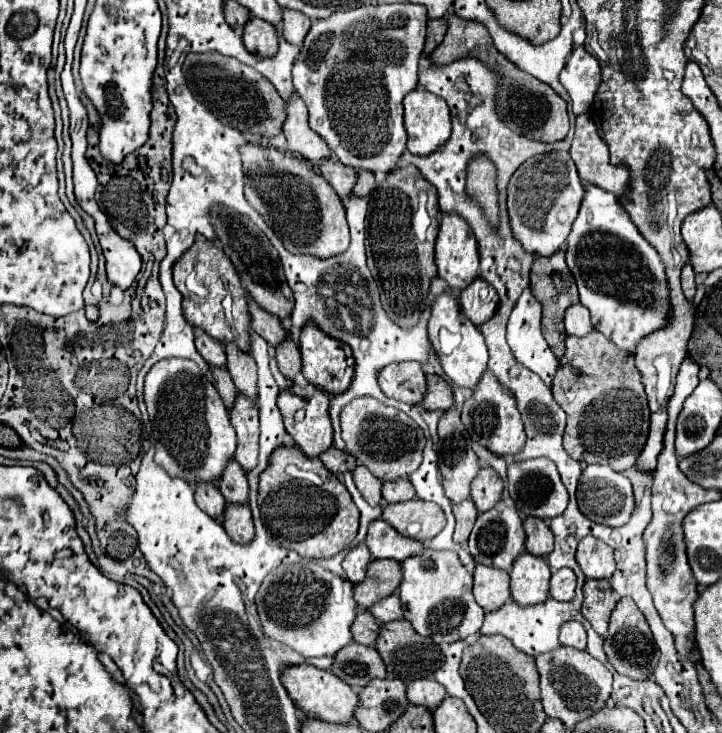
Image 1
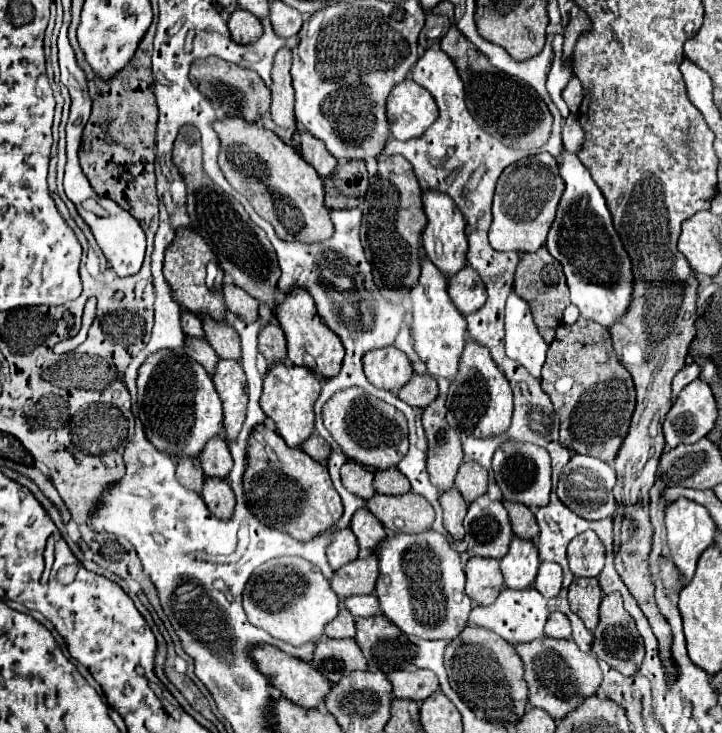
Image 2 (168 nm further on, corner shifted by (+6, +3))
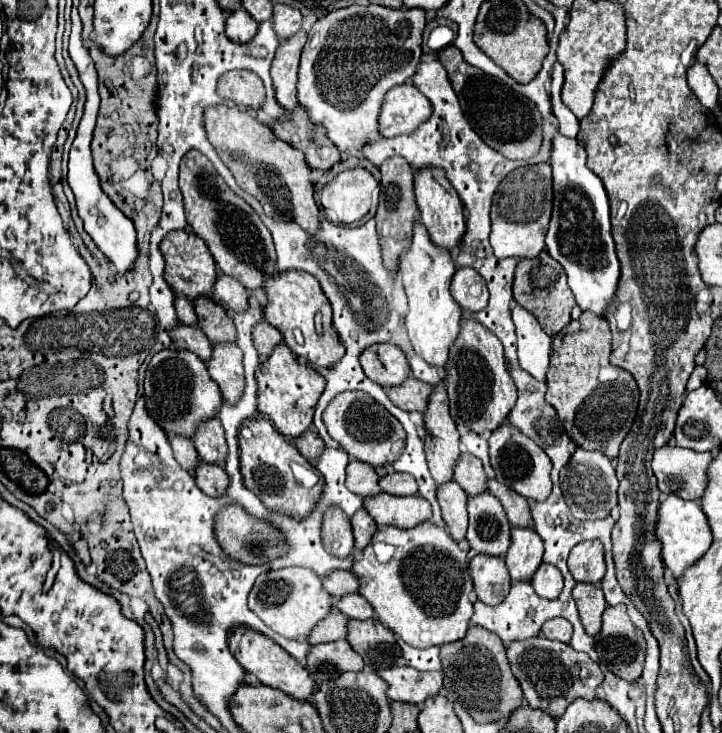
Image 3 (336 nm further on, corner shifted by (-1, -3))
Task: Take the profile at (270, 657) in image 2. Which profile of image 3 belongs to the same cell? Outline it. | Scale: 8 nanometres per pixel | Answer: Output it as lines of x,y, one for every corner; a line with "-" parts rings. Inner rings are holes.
236,626
232,632
230,632
230,638
228,638
228,648
232,652
232,656
240,662
240,666
254,674
262,684
266,686
272,686
272,688
278,688
278,690
284,690
286,694
294,696
294,698
300,698
300,700
308,700
316,688
314,680
310,678
308,670
304,666
300,666
286,650
282,650
282,646
278,646
274,640
270,640
268,636
260,634
260,632
252,632
250,628
246,626

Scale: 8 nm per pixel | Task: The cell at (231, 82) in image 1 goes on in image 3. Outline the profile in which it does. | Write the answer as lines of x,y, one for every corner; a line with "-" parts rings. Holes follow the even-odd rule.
232,70
218,80
218,94
242,108
260,108
264,104
264,84
250,70

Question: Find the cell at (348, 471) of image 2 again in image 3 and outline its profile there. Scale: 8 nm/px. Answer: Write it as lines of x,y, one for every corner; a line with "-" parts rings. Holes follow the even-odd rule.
350,460
348,468
346,468
346,486
348,486
348,490
352,490
354,494
358,494
362,498
376,496
380,492
378,474
374,472
374,468
370,464
364,464
358,460

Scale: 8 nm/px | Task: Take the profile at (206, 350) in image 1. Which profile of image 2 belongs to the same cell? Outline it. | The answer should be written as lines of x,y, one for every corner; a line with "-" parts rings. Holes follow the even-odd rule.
183,310
183,316
181,316
181,326
183,326
185,336
191,336
191,338
205,338
203,324
201,324
201,318
199,318
197,314

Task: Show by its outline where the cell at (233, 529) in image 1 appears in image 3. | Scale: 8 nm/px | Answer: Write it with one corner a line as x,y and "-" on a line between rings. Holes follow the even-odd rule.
200,460
198,470
194,470
194,478
196,478
196,484
200,486
200,490
206,492
208,496
220,496
228,488
228,476
226,476
224,468
220,468
218,464
208,464
208,462

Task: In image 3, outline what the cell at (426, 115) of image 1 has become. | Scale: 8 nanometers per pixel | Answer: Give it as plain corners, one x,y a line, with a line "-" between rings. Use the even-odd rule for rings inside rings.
406,82
390,90
384,98
378,124
380,134
386,138
410,134
414,132
426,118
430,118
430,102
414,88
414,84

